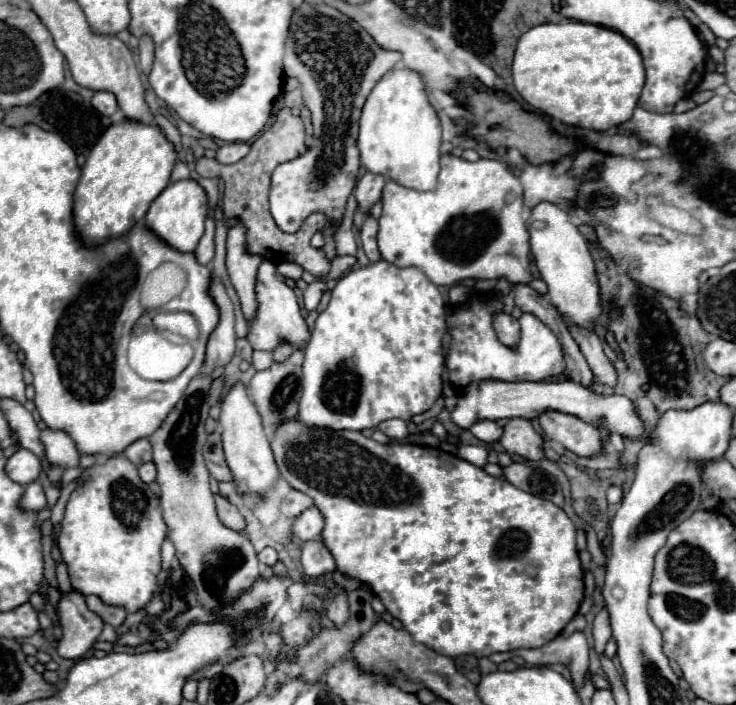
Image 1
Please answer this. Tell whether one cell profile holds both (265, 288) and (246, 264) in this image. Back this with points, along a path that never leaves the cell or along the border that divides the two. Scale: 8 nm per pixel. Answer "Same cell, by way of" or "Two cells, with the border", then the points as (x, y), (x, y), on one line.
Two cells, with the border (249, 322), (252, 322), (254, 320), (254, 317), (256, 316), (258, 310), (258, 300), (256, 297), (255, 288), (260, 265), (265, 260)

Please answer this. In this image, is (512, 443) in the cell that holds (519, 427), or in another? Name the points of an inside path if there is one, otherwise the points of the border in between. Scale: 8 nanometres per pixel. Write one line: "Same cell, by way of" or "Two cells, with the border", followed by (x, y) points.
Same cell, by way of (515, 442)

